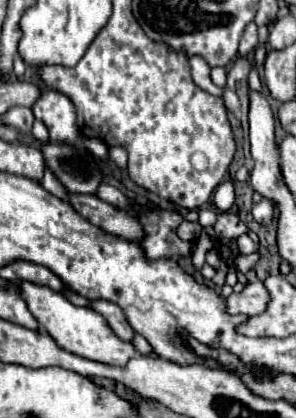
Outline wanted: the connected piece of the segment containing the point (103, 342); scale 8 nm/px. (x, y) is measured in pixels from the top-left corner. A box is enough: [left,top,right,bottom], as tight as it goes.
[18,281,136,365]

